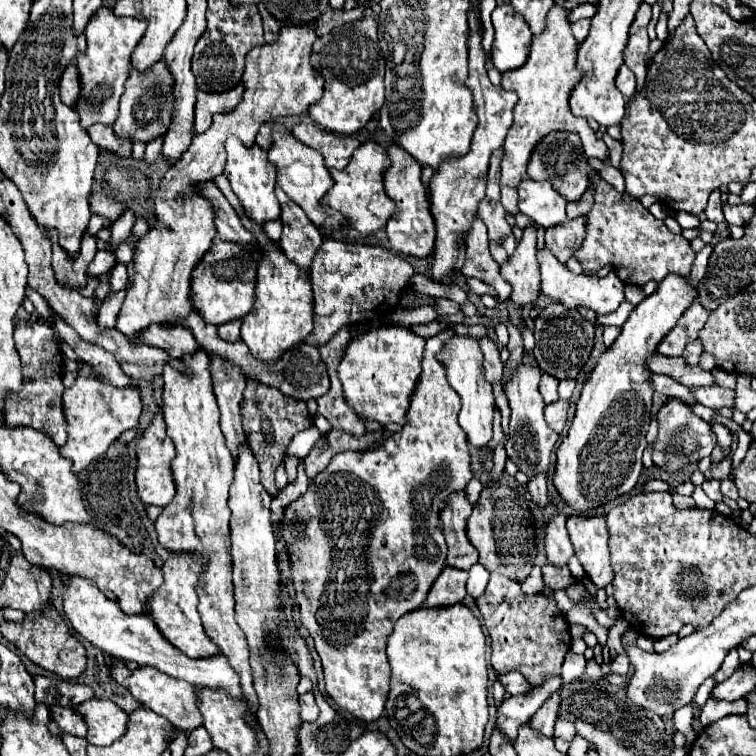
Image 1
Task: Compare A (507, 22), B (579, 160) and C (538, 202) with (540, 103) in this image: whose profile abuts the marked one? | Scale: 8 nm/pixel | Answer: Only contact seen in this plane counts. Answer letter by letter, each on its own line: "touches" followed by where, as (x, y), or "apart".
A: touches (525, 61)
B: touches (552, 132)
C: touches (516, 194)

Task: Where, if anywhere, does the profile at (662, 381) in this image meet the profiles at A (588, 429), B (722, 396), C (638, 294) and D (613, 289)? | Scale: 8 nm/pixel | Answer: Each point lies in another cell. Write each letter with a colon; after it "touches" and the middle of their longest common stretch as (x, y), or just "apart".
A: touches (652, 382)
B: touches (692, 395)
C: apart
D: apart

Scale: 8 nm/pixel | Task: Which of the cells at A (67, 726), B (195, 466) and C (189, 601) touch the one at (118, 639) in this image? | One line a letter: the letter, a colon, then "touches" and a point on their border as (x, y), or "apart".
A: apart
B: touches (234, 671)
C: touches (173, 644)

